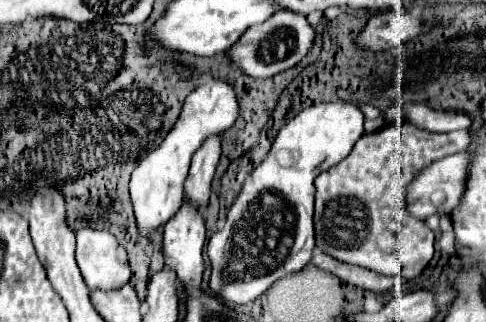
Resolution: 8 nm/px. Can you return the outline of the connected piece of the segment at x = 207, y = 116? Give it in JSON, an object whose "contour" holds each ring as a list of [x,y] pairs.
{"contour":[[[216,79],[206,81],[186,97],[180,119],[166,135],[164,143],[140,161],[140,165],[134,169],[130,179],[132,205],[142,235],[152,235],[158,225],[166,223],[172,215],[176,215],[184,199],[182,183],[190,169],[192,155],[208,137],[226,131],[236,121],[236,117],[238,117],[236,95],[234,89],[224,81],[216,81]]]}

